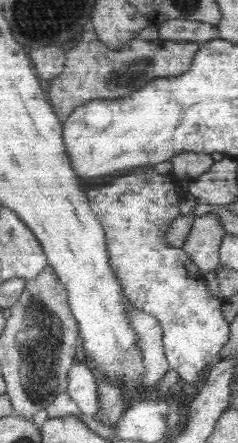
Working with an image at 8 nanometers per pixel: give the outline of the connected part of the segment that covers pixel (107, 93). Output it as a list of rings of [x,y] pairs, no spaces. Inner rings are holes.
[[[90,27],[82,33],[77,46],[67,52],[62,73],[49,81],[50,89],[46,93],[48,102],[53,107],[60,122],[63,123],[76,108],[89,101],[122,99],[158,78],[174,77],[186,73],[193,66],[194,59],[200,48],[201,43],[196,42],[172,42],[161,39],[143,40],[138,38],[128,41],[128,44],[124,48],[120,48],[120,50],[111,50],[98,39],[96,31]]]

